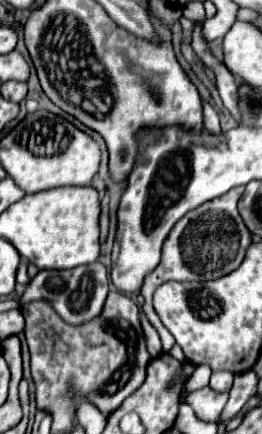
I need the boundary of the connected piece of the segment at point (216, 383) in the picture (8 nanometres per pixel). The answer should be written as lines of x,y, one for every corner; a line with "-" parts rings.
217,370
217,372
213,372
209,386
211,386
215,392
227,392
227,390
233,386
233,372
227,372
227,370

